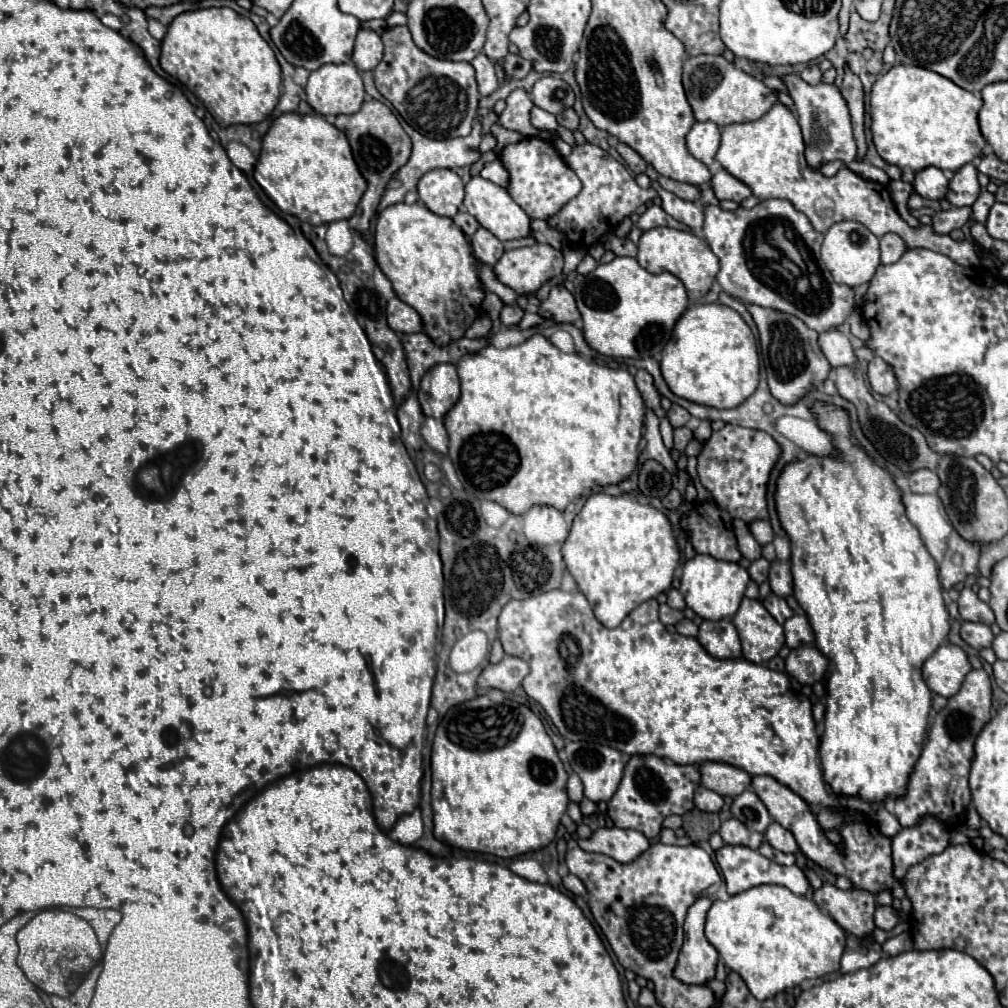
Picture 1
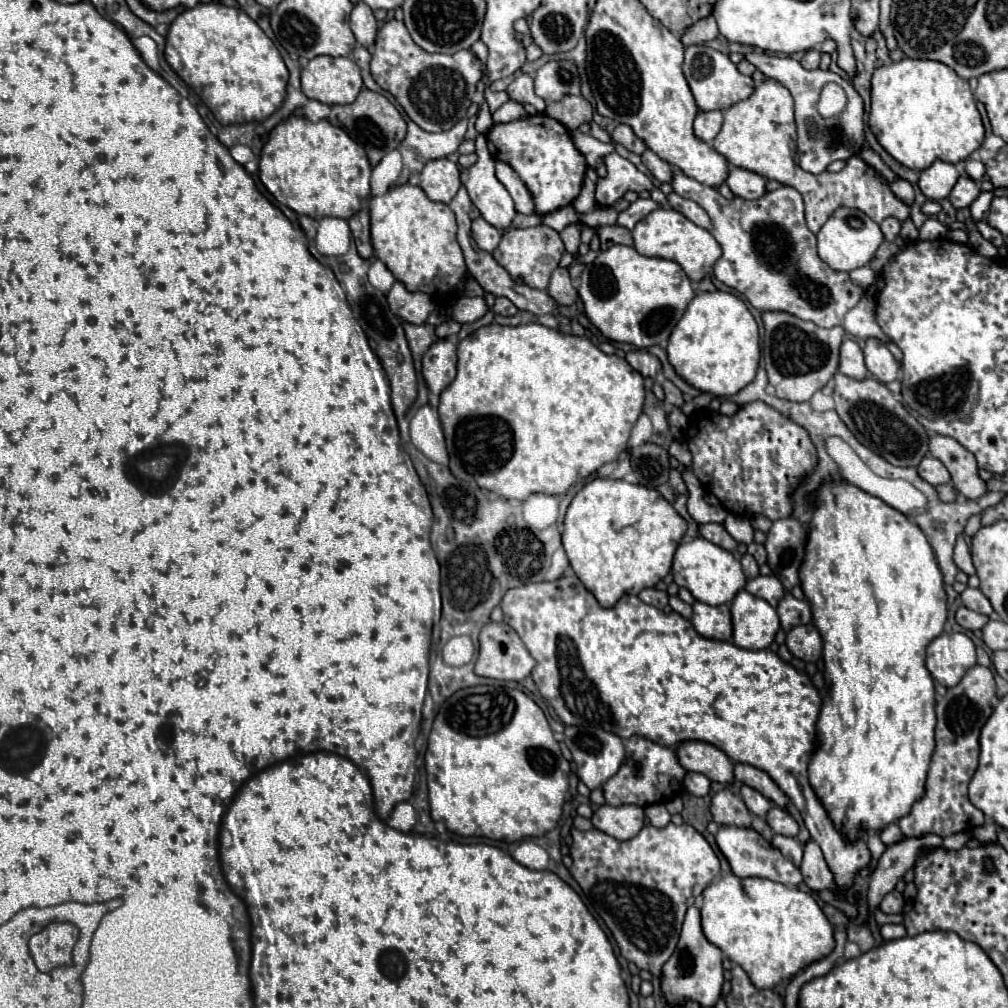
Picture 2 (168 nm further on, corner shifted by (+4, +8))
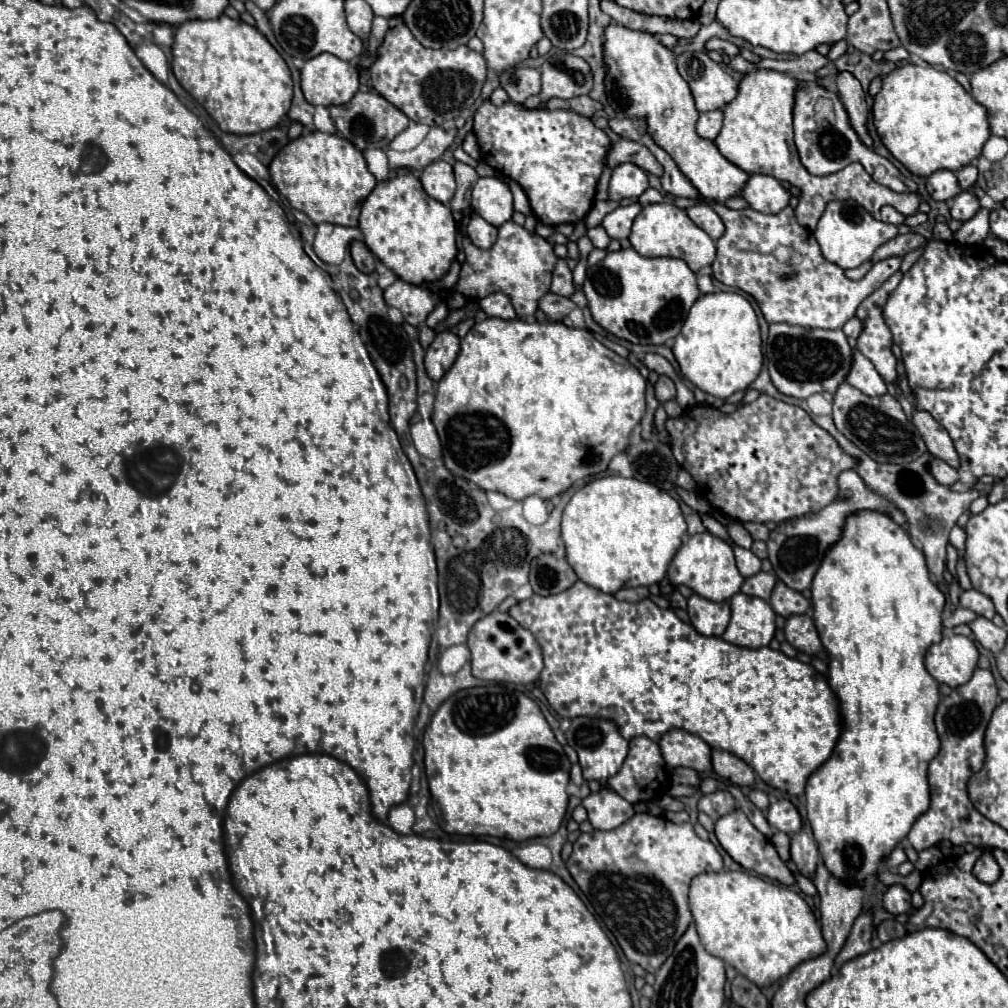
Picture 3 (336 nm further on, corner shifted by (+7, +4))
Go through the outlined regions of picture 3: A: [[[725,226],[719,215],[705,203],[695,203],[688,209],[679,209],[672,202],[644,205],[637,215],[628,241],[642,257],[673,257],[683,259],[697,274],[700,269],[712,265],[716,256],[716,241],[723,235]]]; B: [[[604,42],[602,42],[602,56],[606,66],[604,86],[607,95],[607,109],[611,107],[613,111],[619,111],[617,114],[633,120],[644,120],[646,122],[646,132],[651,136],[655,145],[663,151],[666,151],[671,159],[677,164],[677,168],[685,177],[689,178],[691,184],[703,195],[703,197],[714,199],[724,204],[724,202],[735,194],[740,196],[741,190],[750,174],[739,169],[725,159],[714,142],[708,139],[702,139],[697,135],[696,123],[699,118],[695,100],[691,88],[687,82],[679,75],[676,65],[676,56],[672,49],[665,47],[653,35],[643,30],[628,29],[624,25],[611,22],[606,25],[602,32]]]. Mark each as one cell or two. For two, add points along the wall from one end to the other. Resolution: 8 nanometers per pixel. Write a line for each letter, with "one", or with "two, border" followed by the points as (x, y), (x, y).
A: two, border (684, 210), (699, 227), (715, 242)
B: one

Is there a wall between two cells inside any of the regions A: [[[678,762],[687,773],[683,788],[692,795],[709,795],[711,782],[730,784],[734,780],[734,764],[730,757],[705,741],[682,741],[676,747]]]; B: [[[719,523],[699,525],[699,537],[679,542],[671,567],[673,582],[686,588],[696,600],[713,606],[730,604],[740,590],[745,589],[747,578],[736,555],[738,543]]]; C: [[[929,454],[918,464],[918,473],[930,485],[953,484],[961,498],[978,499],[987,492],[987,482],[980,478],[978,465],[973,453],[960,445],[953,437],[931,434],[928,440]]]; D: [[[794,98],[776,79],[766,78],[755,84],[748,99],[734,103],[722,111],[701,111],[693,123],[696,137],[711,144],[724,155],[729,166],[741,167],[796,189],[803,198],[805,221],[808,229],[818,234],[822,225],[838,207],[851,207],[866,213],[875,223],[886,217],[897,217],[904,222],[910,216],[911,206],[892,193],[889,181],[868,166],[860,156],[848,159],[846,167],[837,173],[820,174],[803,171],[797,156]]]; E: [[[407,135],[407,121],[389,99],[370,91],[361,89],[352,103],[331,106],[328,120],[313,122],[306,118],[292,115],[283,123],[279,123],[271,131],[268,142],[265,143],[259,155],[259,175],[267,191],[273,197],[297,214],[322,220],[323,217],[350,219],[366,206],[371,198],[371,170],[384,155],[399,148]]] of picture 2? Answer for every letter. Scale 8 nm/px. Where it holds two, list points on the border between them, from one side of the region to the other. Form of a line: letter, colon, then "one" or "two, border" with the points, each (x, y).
A: two, border (687, 772), (689, 770), (701, 772), (711, 781)
B: two, border (699, 536), (703, 536), (707, 540), (725, 547), (735, 554)
C: two, border (929, 454), (931, 453), (944, 465), (950, 475), (951, 482)
D: two, border (723, 112), (722, 124), (712, 139), (711, 144)
E: two, border (327, 121), (339, 126), (364, 149), (371, 166)

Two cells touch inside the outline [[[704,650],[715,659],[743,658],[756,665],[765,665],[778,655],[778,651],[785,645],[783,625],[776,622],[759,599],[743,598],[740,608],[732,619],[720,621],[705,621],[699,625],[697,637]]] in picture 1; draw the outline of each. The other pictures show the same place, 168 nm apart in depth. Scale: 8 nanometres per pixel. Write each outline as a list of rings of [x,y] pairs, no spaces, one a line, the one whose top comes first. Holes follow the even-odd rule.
[[[743,598],[732,620],[740,636],[743,659],[765,665],[785,645],[783,625],[776,622],[759,599]]]
[[[732,619],[704,620],[699,625],[697,641],[715,659],[743,658],[740,636],[736,632]]]

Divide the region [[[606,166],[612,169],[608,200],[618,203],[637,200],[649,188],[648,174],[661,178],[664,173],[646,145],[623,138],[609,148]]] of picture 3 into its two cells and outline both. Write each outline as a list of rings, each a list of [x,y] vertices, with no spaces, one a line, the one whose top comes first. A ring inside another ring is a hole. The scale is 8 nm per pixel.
[[[621,138],[617,143],[612,144],[606,156],[606,166],[610,169],[618,167],[621,163],[633,163],[648,174],[661,178],[663,167],[655,158],[655,155],[648,150],[642,142]]]
[[[621,163],[612,169],[608,200],[618,203],[637,200],[649,188],[648,173],[633,163]]]

